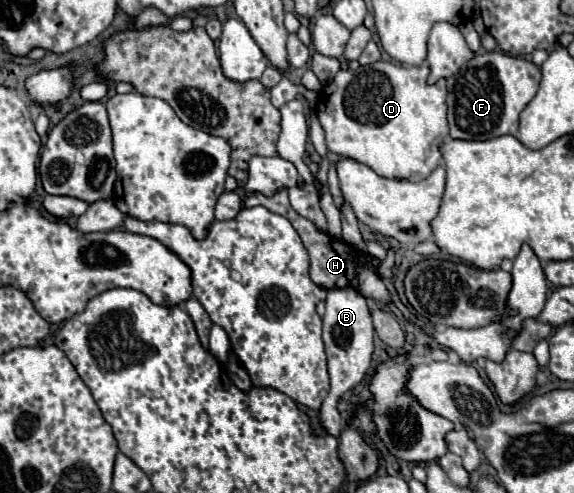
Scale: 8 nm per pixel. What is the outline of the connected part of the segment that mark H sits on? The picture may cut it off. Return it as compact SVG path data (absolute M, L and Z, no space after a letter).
M280 190L280 192L274 194L272 198L268 198L268 196L260 194L260 192L248 192L248 194L246 194L246 206L248 206L248 208L250 208L250 206L264 206L264 208L268 208L270 212L280 214L280 216L284 216L284 218L288 218L288 220L292 222L292 226L294 226L296 232L300 234L300 238L302 238L308 254L310 254L310 278L312 278L314 284L318 284L318 286L324 288L324 290L332 290L332 288L356 288L356 286L358 286L358 272L356 272L356 270L358 270L360 264L372 266L374 272L378 272L378 276L382 276L382 278L386 278L386 280L392 278L392 268L394 268L394 250L392 250L392 248L386 250L386 258L384 258L384 260L380 260L380 258L376 258L376 256L370 256L370 254L358 256L360 252L358 252L352 244L346 244L346 242L340 242L340 240L332 238L330 234L326 234L326 232L322 232L320 228L316 228L314 222L310 222L308 218L300 216L300 214L290 206L290 202L288 202L288 192L286 192L286 190Z

